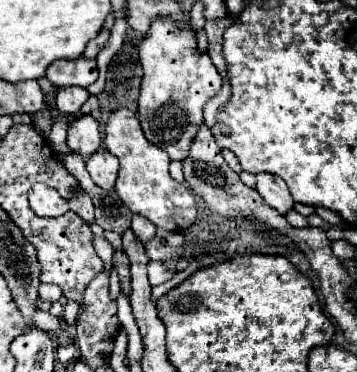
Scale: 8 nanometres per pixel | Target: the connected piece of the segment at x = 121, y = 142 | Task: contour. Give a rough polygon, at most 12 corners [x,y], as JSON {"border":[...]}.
{"border":[[128,108],[112,112],[104,146],[118,156],[116,194],[158,228],[196,220],[188,186]]}

